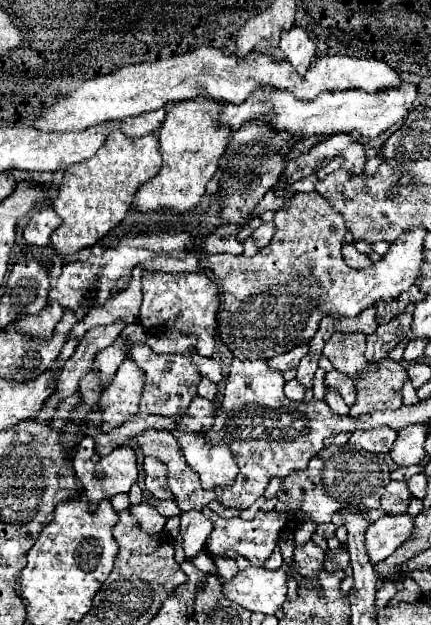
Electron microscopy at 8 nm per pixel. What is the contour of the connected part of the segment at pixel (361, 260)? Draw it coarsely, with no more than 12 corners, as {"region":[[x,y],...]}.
{"region":[[344,245],[346,265],[364,269],[372,265],[370,257],[358,253],[354,245]]}

